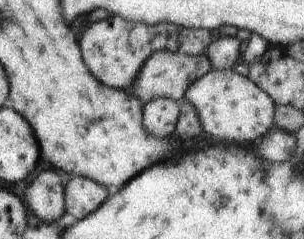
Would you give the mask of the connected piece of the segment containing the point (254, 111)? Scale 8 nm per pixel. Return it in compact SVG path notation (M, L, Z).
M212 69L189 86L184 98L197 110L203 130L222 143L237 147L254 146L275 129L276 105L269 94L258 88L247 76L237 74L234 69Z

